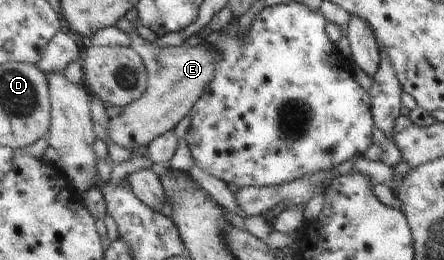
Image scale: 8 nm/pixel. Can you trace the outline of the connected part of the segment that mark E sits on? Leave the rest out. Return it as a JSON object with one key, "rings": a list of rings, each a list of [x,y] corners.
{"rings":[[[127,17],[120,19],[116,26],[129,35],[130,46],[142,56],[149,75],[149,85],[145,95],[139,101],[125,106],[123,115],[112,118],[107,129],[111,143],[132,151],[137,147],[147,147],[164,133],[173,131],[181,123],[181,119],[190,114],[209,83],[215,79],[215,59],[213,59],[215,49],[211,45],[157,46],[143,39]]]}

